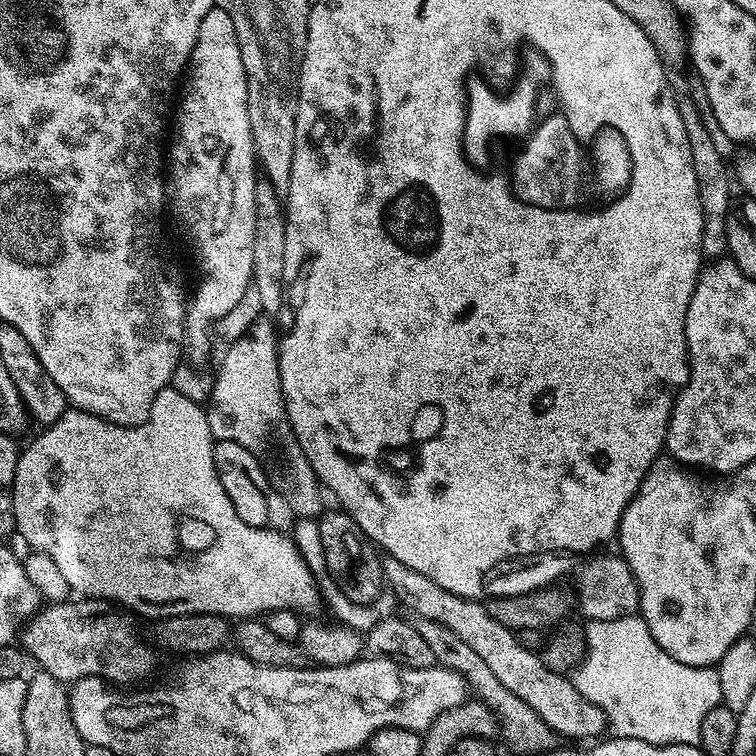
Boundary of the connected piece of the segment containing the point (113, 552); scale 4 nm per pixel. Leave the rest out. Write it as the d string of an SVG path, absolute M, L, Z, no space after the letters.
M174 387L162 389L154 398L148 421L133 428L123 428L120 424L112 424L89 412L65 410L58 422L47 425L41 432L44 432L41 436L36 436L28 445L23 445L18 466L14 470L10 495L14 506L16 531L26 538L31 551L50 554L50 559L58 565L58 570L66 578L66 582L70 582L73 593L84 598L111 602L137 617L152 616L151 618L156 620L164 620L167 616L178 614L260 618L265 613L280 611L283 608L304 614L314 611L319 606L320 592L316 589L316 580L312 577L299 546L290 537L275 532L272 526L251 528L249 524L242 522L242 518L238 518L238 510L234 510L214 466L214 441L210 434L207 411L199 403L186 398L185 394L180 394Z

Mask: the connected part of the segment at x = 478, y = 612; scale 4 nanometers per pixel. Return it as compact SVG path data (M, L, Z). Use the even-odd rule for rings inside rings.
M385 555L382 560L384 583L420 620L438 622L446 626L446 630L454 630L486 666L490 666L490 674L506 686L518 698L526 702L550 730L559 737L590 738L599 737L607 727L604 711L583 696L575 683L567 675L550 670L540 661L533 649L527 648L520 641L519 635L512 632L502 622L494 622L490 618L487 607L481 601L467 600L458 594L450 594L450 590L442 590L438 582L430 582L426 574L418 574L418 570L410 570L410 566L402 566L394 557Z

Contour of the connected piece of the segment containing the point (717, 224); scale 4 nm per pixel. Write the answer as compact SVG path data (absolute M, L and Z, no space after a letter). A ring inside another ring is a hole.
M681 99L679 105L682 126L686 130L686 138L690 142L690 158L694 166L694 178L698 182L698 198L702 206L704 229L702 230L700 251L705 257L720 258L725 255L728 247L728 239L724 236L724 231L726 230L726 214L728 213L730 197L733 195L730 168L729 165L728 168L724 165L724 160L720 157L719 150L716 149L716 140L712 137L713 129L711 127L708 129L704 125L699 110L688 100ZM728 180L730 185L728 185Z

